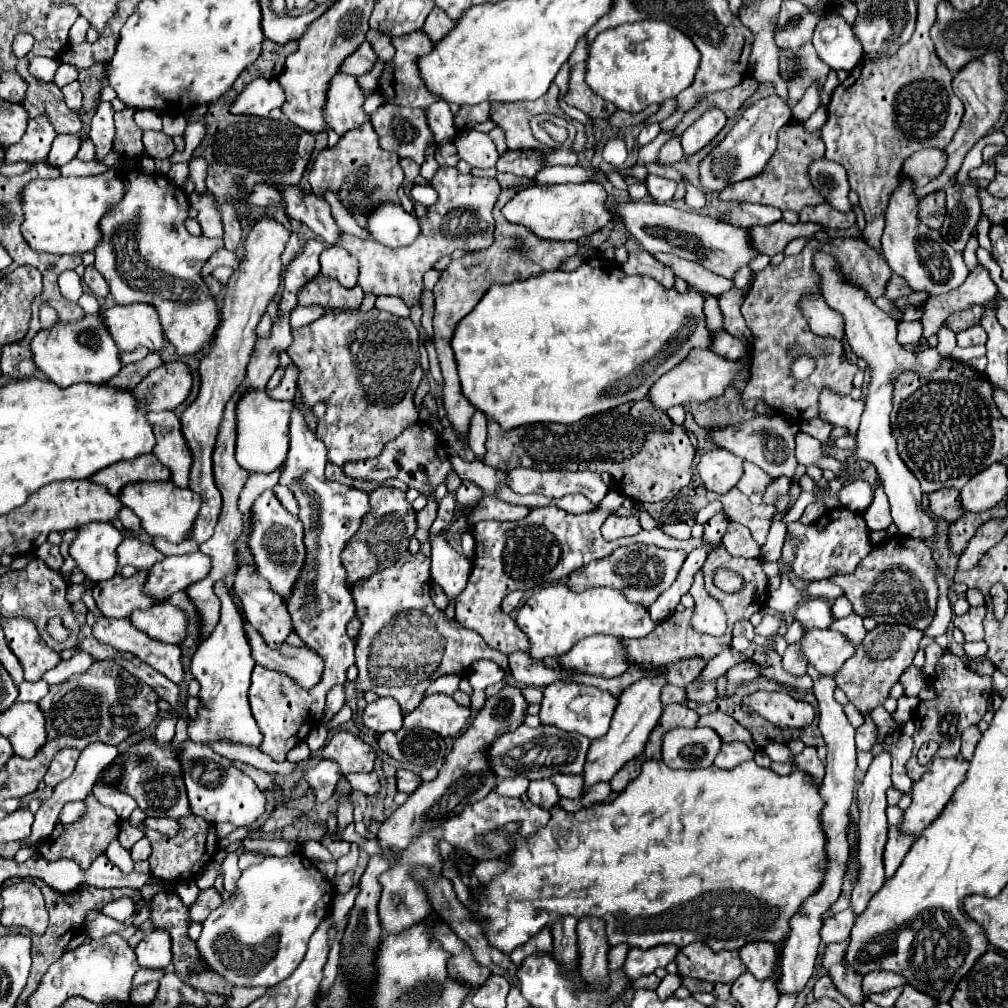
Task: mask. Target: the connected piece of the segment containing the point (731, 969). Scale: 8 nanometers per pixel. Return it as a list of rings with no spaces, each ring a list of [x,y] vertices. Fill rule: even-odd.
[[[690,944],[682,948],[676,956],[676,964],[680,976],[692,976],[706,982],[732,984],[740,974],[746,972],[738,952],[726,950],[714,954],[704,944]]]

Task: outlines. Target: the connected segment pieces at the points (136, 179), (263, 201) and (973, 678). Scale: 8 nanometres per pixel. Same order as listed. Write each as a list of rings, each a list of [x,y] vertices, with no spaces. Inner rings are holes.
[[[136,168],[122,170],[120,176],[126,194],[114,206],[114,212],[102,220],[102,242],[94,248],[94,266],[106,278],[116,304],[146,302],[158,310],[164,334],[180,356],[202,352],[214,342],[220,308],[200,268],[224,244],[220,238],[210,240],[188,234],[184,226],[188,218],[188,196],[168,178],[138,172]]]
[[[256,186],[256,190],[250,196],[250,202],[256,204],[258,208],[268,208],[268,206],[282,206],[282,196],[278,196],[278,192],[274,192],[274,188],[270,186]]]
[[[948,652],[936,666],[934,674],[929,678],[932,684],[936,698],[930,702],[922,702],[918,704],[916,712],[914,712],[914,724],[916,724],[916,732],[914,732],[914,754],[908,760],[908,776],[912,778],[912,782],[922,778],[922,766],[916,762],[916,752],[920,750],[920,746],[926,742],[926,736],[930,736],[936,742],[944,742],[944,750],[946,750],[946,758],[954,758],[960,754],[960,736],[962,732],[972,726],[978,724],[982,720],[982,716],[988,710],[988,702],[992,696],[990,684],[992,684],[992,676],[982,676],[976,674],[974,670],[970,670],[964,660],[952,652]],[[926,706],[930,706],[930,714],[926,714]],[[942,726],[944,726],[944,734],[942,734]]]

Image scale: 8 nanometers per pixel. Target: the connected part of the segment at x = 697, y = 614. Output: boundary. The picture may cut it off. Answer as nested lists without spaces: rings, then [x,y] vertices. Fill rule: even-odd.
[[[702,572],[696,574],[694,584],[690,588],[690,594],[694,596],[696,604],[694,604],[694,616],[692,616],[692,628],[696,632],[702,634],[714,634],[720,636],[726,632],[726,612],[722,608],[722,604],[718,604],[716,598],[712,598],[706,590],[704,590],[704,580],[702,580]]]

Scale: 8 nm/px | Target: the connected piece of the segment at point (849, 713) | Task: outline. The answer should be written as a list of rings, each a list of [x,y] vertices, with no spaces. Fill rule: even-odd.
[[[846,704],[844,706],[844,713],[854,728],[858,728],[865,721],[864,716],[857,710],[858,708],[854,708],[853,704]]]

